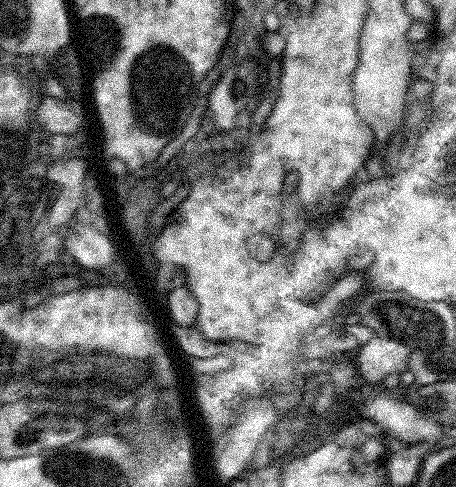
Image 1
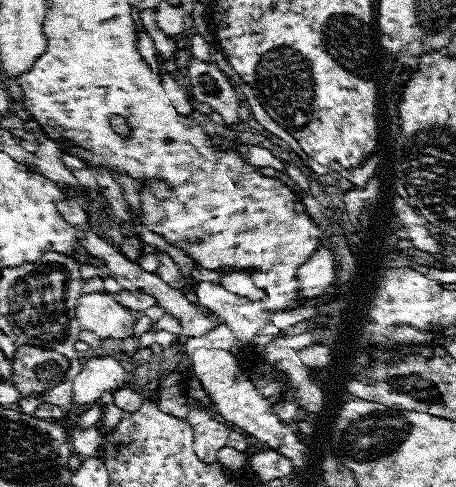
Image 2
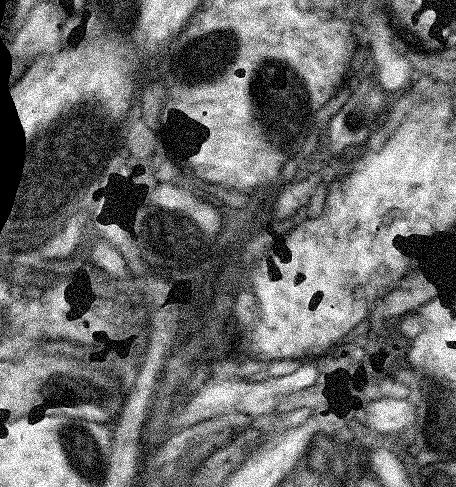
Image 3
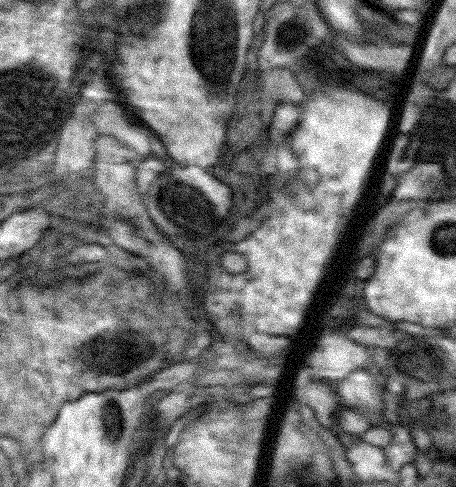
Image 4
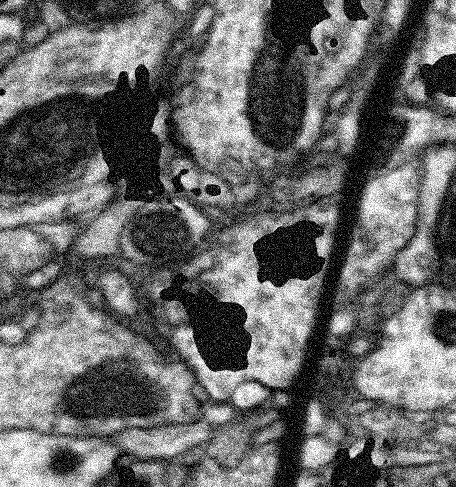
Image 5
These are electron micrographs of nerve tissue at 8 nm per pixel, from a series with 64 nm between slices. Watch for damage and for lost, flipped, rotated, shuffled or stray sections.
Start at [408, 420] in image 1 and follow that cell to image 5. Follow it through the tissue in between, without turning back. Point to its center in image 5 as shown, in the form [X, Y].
[313, 452]

